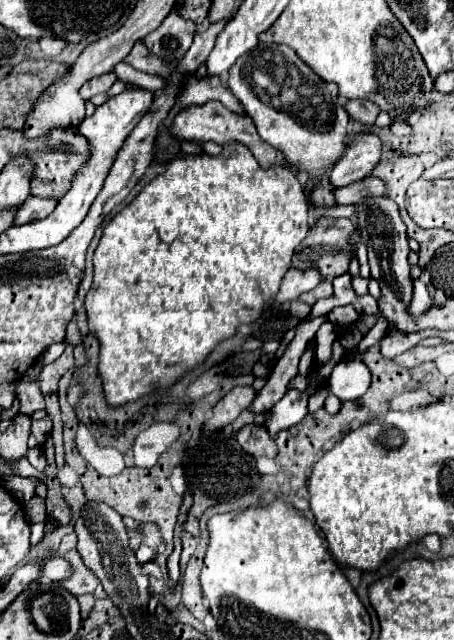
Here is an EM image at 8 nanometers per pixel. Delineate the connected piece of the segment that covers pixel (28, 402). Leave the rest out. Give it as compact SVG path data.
M21 382L17 386L17 400L21 402L19 410L23 414L33 414L35 410L43 410L45 408L43 394L39 392L39 386L35 382Z

